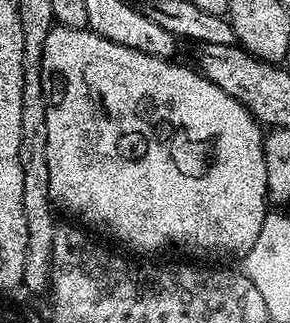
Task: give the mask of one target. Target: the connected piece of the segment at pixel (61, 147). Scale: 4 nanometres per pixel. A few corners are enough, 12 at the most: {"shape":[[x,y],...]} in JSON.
{"shape":[[88,28],[43,42],[49,197],[137,252],[244,257],[262,125]]}

